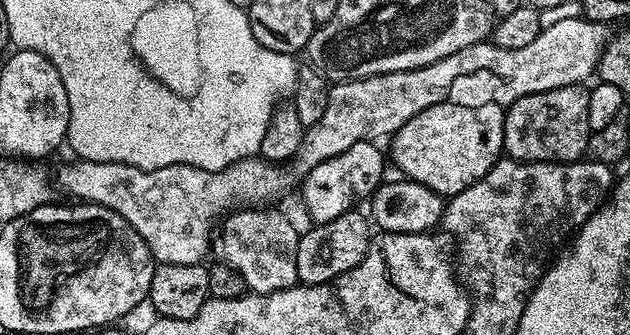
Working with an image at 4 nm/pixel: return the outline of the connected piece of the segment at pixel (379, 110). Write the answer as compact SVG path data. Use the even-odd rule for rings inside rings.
M566 16L562 20L554 20L547 23L543 27L542 32L538 38L533 39L528 46L521 47L520 49L502 49L498 48L493 42L483 42L480 44L473 44L464 50L460 50L456 54L452 54L448 58L444 58L440 62L432 62L423 68L416 70L404 70L403 72L393 72L392 74L380 74L379 76L369 76L363 80L344 80L335 83L329 89L327 106L325 107L324 114L321 115L320 120L315 125L307 127L302 133L302 141L294 155L289 160L281 164L273 160L264 160L261 158L251 158L248 160L241 160L232 166L228 166L219 172L209 172L208 170L200 170L196 166L184 166L177 164L176 166L164 166L160 170L140 170L136 166L128 166L127 164L117 164L116 162L92 162L91 160L75 159L74 164L66 164L62 168L60 180L64 187L71 192L73 199L78 202L89 202L92 204L99 204L108 210L112 210L116 214L120 214L120 218L124 218L132 226L132 230L136 230L136 234L140 234L140 238L144 238L144 242L148 246L150 255L154 257L158 264L201 264L207 258L206 251L210 248L210 235L215 235L216 225L227 214L237 212L243 208L260 208L263 206L273 205L274 200L278 200L290 187L297 185L299 182L306 179L306 175L312 171L316 166L320 166L320 162L328 162L328 158L336 158L336 154L344 154L344 150L348 150L348 146L356 146L356 142L364 142L365 140L371 142L381 141L381 136L385 138L393 137L395 132L400 130L400 126L404 126L404 122L408 122L408 118L412 118L416 114L420 114L420 110L428 110L428 106L433 104L459 104L460 106L484 106L485 104L500 104L509 106L516 98L524 98L533 92L543 92L544 90L556 90L560 86L572 86L573 84L582 84L591 75L595 75L598 61L600 60L603 48L607 45L608 41L608 28L604 24L593 24L591 20L579 18L577 16Z

